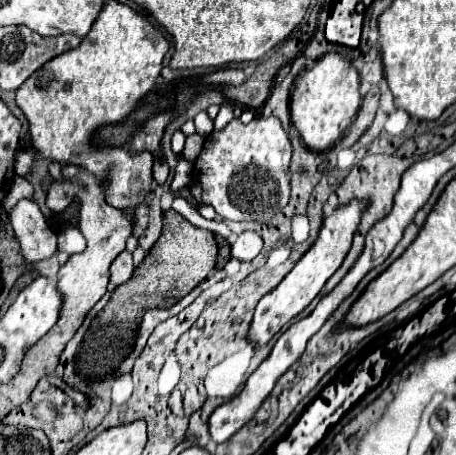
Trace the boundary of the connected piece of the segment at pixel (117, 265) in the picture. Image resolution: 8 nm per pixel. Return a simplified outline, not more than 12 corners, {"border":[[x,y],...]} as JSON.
{"border":[[131,252],[119,254],[111,264],[111,292],[131,280],[135,272]]}

